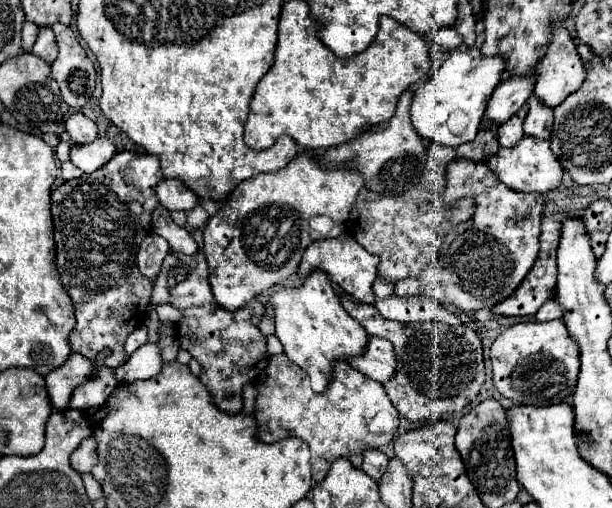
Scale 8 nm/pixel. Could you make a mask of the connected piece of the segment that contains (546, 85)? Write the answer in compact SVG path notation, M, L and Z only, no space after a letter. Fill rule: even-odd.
M550 22L552 26L552 40L546 48L544 58L538 62L538 70L536 70L536 96L546 102L546 106L558 106L558 102L562 102L570 92L578 90L586 78L586 70L584 70L584 62L576 50L574 38L570 36L568 28L564 22Z

